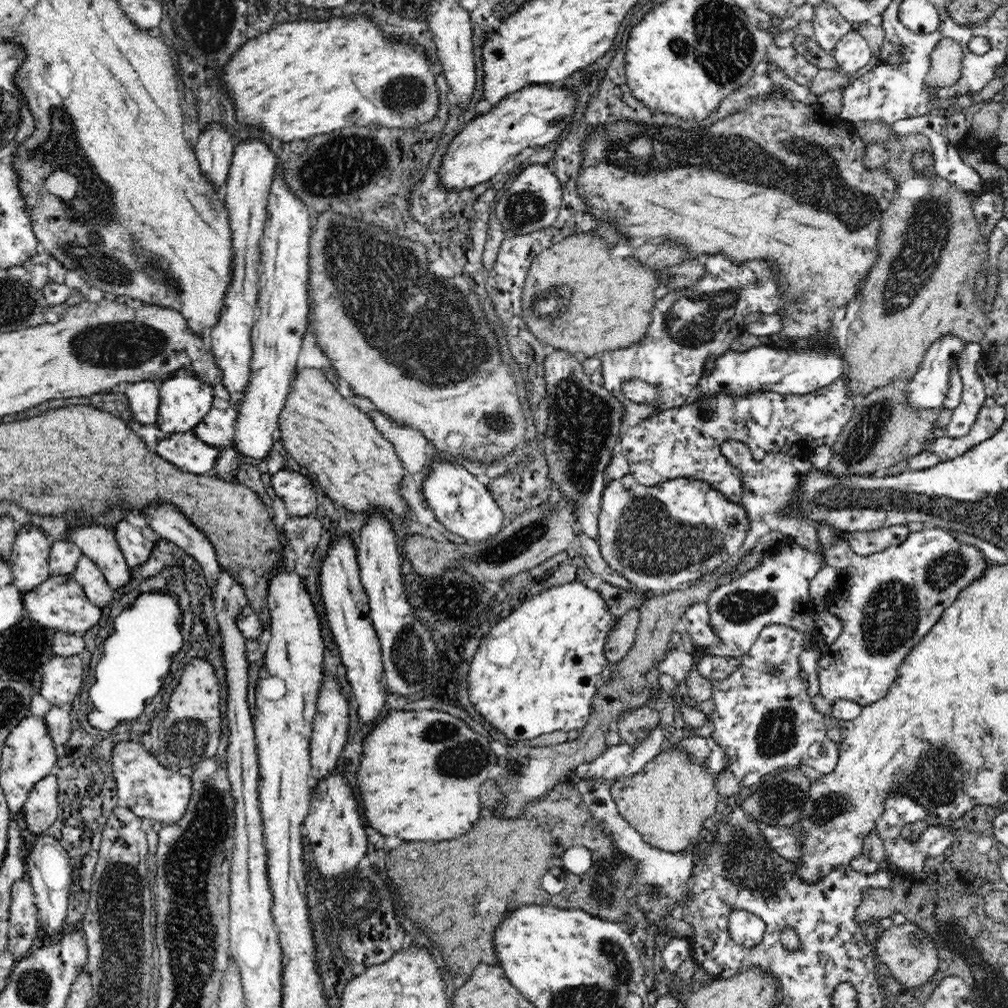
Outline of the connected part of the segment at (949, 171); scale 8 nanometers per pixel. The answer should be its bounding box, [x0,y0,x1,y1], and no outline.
[929,112,983,191]

